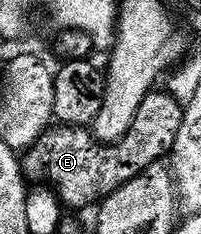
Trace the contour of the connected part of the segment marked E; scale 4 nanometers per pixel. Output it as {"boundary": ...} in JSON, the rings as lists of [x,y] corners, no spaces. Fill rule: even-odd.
{"boundary":[[[88,57],[81,59],[68,59],[56,67],[53,75],[54,80],[54,110],[53,118],[58,122],[66,122],[67,127],[63,129],[48,129],[27,148],[20,157],[22,175],[31,182],[38,182],[52,186],[54,194],[60,199],[64,207],[83,208],[89,204],[94,205],[107,194],[121,186],[129,178],[134,178],[139,173],[146,171],[150,164],[160,161],[166,157],[170,148],[174,144],[175,135],[179,130],[179,124],[182,123],[182,105],[166,91],[157,91],[157,88],[150,90],[145,94],[136,109],[135,116],[128,126],[128,132],[120,141],[108,144],[100,143],[96,137],[86,128],[92,123],[99,108],[103,104],[105,95],[105,78],[91,64]]]}

